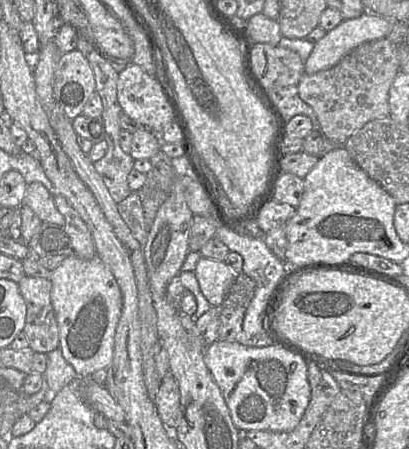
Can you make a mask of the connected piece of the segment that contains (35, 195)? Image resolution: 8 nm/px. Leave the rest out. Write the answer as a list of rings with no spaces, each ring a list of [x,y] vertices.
[[[40,182],[27,184],[23,204],[29,206],[41,221],[64,223],[63,215],[55,206],[53,194]]]

